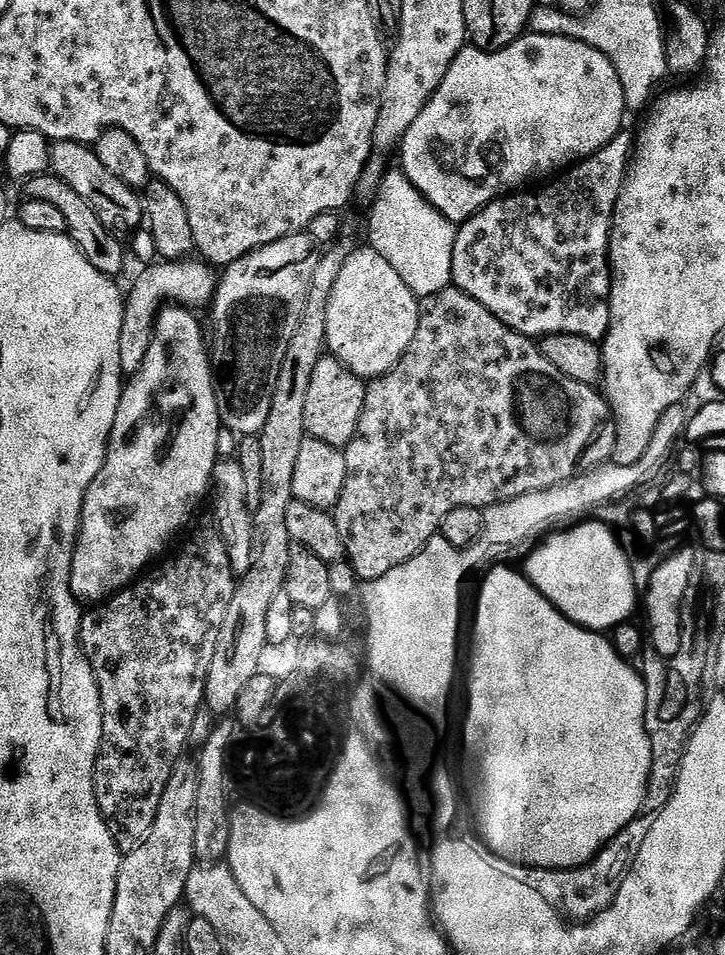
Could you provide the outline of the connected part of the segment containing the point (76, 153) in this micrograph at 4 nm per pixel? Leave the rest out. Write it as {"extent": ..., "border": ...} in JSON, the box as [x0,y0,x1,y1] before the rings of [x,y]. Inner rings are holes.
{"extent":[51,140,145,234],"border":[[[73,140],[55,141],[51,145],[51,171],[59,180],[66,182],[66,186],[70,186],[74,194],[86,198],[90,210],[98,214],[98,222],[102,222],[102,226],[106,226],[108,232],[121,234],[120,232],[134,231],[139,224],[141,227],[145,215],[137,189],[126,186],[126,182],[114,178],[114,174],[110,174],[106,166],[102,166],[98,154],[89,145],[79,144]]]}

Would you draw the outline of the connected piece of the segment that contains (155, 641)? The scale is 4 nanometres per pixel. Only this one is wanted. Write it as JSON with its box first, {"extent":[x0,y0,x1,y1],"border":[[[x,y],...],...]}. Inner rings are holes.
{"extent":[80,526,238,850],"border":[[[212,526],[202,529],[201,532],[194,533],[193,536],[190,537],[189,540],[181,546],[180,553],[178,553],[177,556],[170,557],[169,560],[165,562],[164,569],[161,570],[160,576],[147,576],[148,575],[145,575],[143,578],[137,579],[135,582],[128,585],[128,587],[121,589],[120,592],[112,596],[112,598],[109,599],[107,602],[101,603],[99,606],[93,607],[91,610],[88,610],[92,612],[85,611],[80,621],[80,646],[84,650],[84,656],[88,660],[88,665],[90,665],[90,667],[92,668],[94,678],[98,682],[100,701],[102,702],[102,710],[104,711],[105,719],[103,738],[110,738],[108,742],[110,742],[110,750],[112,750],[112,754],[110,754],[110,752],[106,754],[106,758],[108,758],[108,760],[104,760],[102,764],[96,764],[95,766],[95,794],[98,798],[100,812],[103,813],[104,819],[112,825],[116,838],[116,843],[119,844],[121,849],[124,850],[131,849],[133,845],[141,841],[151,829],[151,826],[153,825],[153,822],[156,818],[158,808],[160,806],[160,800],[162,800],[162,795],[164,794],[164,790],[166,790],[168,780],[170,780],[170,776],[172,776],[174,766],[179,760],[179,758],[182,755],[185,755],[187,748],[184,747],[187,746],[188,739],[190,739],[192,736],[192,727],[194,727],[196,724],[196,715],[199,714],[200,708],[202,712],[202,705],[204,704],[204,691],[206,690],[206,682],[208,681],[208,675],[210,674],[210,665],[214,662],[214,650],[218,650],[218,638],[222,634],[222,622],[226,622],[226,610],[230,610],[230,602],[234,598],[234,594],[236,593],[236,585],[238,583],[238,577],[236,573],[233,572],[232,567],[230,566],[230,554],[226,550],[226,542],[224,541],[224,537],[221,536],[219,531],[217,531],[217,529]],[[109,716],[114,716],[114,724],[106,720],[107,718],[109,718]]]}

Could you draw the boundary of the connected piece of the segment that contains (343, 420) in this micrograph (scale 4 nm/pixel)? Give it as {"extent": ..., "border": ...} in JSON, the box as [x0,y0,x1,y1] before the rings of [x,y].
{"extent":[304,354,366,449],"border":[[[331,354],[321,355],[314,374],[310,374],[310,391],[306,393],[306,422],[304,431],[313,440],[321,440],[338,449],[345,449],[356,436],[358,422],[362,418],[362,406],[366,402],[366,384],[361,377],[354,375],[341,360]]]}

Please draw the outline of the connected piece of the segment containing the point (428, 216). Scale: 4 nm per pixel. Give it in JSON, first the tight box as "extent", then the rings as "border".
{"extent":[367,171,457,298],"border":[[[387,171],[370,205],[367,243],[410,286],[417,298],[433,296],[452,284],[452,259],[457,225],[448,220],[410,182],[403,171]]]}

